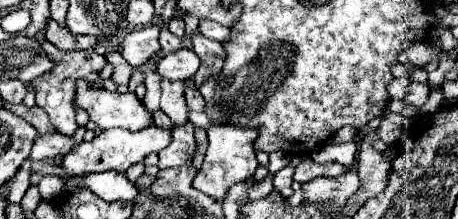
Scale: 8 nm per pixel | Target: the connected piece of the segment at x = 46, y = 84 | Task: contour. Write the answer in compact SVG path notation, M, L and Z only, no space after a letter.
M42 44L42 48L44 48L46 56L54 62L54 68L52 68L52 72L46 72L44 76L38 76L36 80L32 80L28 86L34 88L36 106L40 106L48 114L48 118L56 126L56 130L62 132L62 134L74 134L74 130L76 130L76 110L74 110L74 104L72 104L72 98L74 98L74 90L76 90L76 80L86 78L94 72L100 74L106 66L106 58L96 54L94 50L60 52L58 48L48 46L48 44Z

